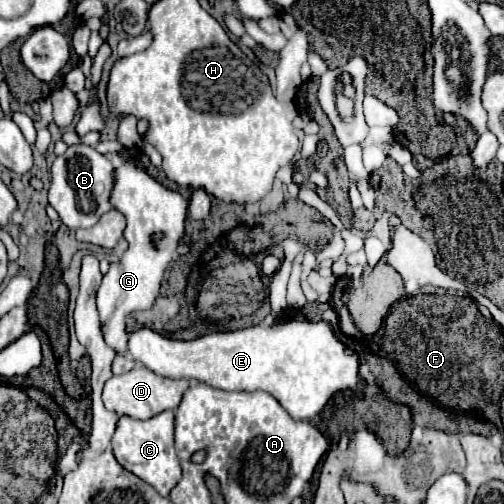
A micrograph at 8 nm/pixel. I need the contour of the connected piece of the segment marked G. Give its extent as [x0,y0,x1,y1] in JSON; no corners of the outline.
[96,162,188,354]

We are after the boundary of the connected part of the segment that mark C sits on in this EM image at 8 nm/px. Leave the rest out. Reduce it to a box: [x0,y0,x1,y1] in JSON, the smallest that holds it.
[112,410,182,496]

